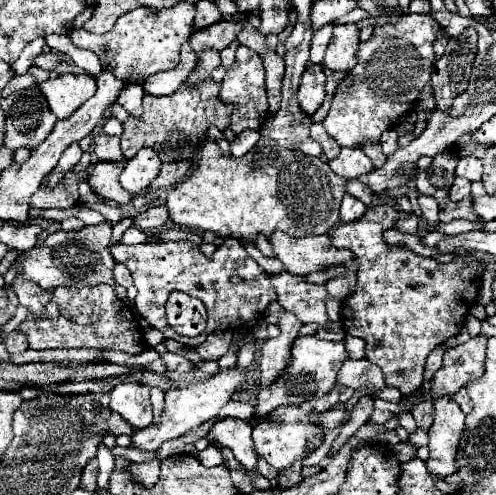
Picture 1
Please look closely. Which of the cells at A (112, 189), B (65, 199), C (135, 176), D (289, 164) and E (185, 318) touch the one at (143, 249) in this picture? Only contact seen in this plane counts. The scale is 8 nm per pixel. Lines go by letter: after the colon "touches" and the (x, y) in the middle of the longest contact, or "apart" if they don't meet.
A: apart
B: apart
C: apart
D: touches (235, 238)
E: touches (191, 296)

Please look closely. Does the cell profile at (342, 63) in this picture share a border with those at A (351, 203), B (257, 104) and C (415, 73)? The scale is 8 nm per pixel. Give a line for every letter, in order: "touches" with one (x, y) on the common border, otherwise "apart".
A: apart
B: apart
C: touches (356, 58)

